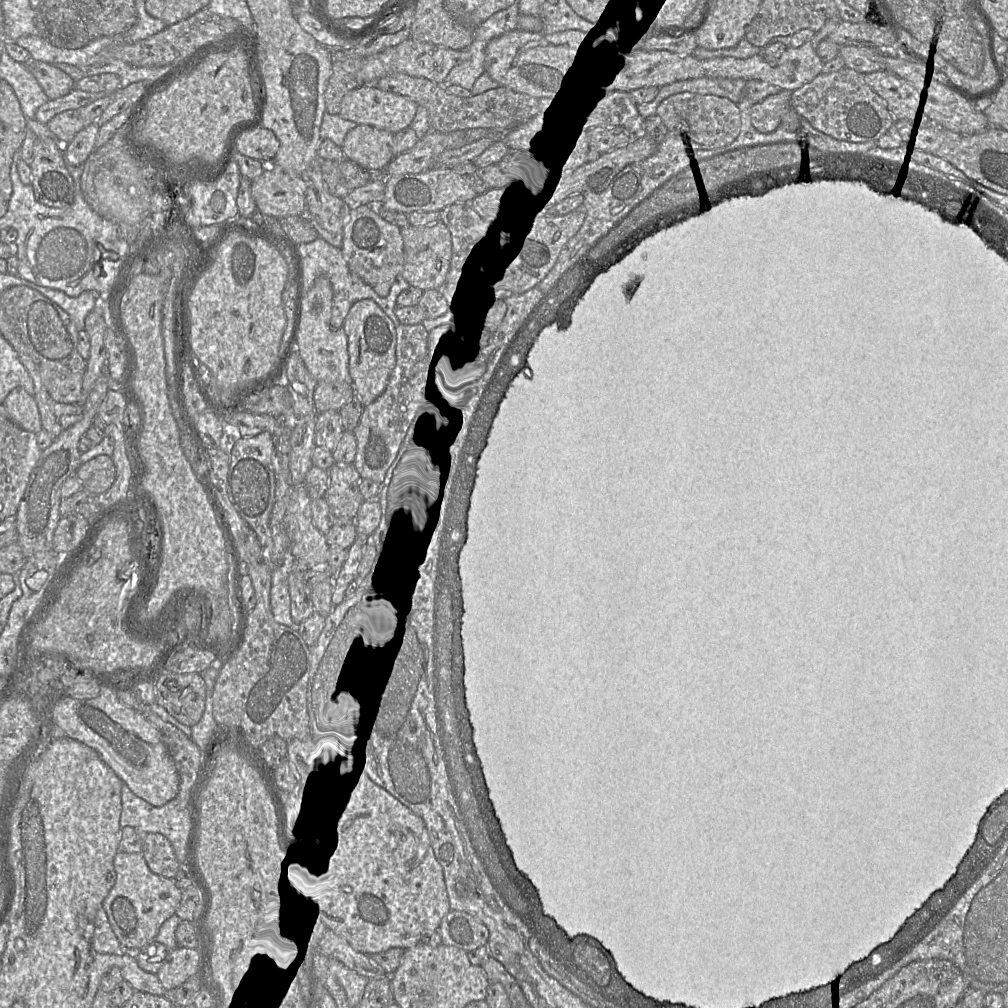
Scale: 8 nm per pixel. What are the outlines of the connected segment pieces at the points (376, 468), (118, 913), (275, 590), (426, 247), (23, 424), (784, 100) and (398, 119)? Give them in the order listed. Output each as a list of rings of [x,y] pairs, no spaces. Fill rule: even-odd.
[[[419,323],[400,324],[396,327],[396,364],[392,370],[385,391],[372,403],[364,407],[358,426],[353,431],[357,440],[354,467],[362,479],[382,483],[396,458],[404,437],[424,398],[423,390],[431,382],[434,367],[427,349],[427,333]]]
[[[118,851],[114,857],[116,881],[102,906],[111,928],[125,950],[140,950],[155,940],[161,925],[176,913],[182,890],[175,879],[153,873],[142,853]]]
[[[290,541],[290,552],[284,563],[279,568],[271,568],[272,571],[272,587],[270,590],[270,605],[274,620],[287,627],[293,626],[293,620],[291,618],[291,600],[288,588],[288,576],[294,569],[294,558],[291,554],[291,541]]]
[[[442,221],[433,224],[401,228],[404,242],[404,265],[402,276],[410,286],[423,291],[441,288],[446,283],[447,274],[453,253],[453,237]]]
[[[16,387],[11,390],[2,404],[9,419],[20,428],[33,433],[42,430],[37,402],[24,388]]]
[[[780,90],[753,104],[750,109],[753,127],[761,133],[774,131],[790,108],[790,94],[790,91]]]
[[[373,85],[359,86],[343,97],[339,116],[395,134],[410,127],[418,104],[406,96]]]

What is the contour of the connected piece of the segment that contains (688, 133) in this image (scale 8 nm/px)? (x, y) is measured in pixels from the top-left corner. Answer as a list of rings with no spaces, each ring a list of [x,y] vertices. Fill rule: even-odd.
[[[683,92],[664,99],[656,109],[668,129],[677,138],[696,149],[717,149],[730,144],[740,131],[737,103],[726,97]]]

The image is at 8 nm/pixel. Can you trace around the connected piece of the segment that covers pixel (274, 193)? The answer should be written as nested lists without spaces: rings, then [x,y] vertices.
[[[270,163],[258,178],[251,181],[251,195],[256,207],[263,214],[276,218],[301,215],[305,212],[306,182],[297,173],[287,173],[283,168]]]

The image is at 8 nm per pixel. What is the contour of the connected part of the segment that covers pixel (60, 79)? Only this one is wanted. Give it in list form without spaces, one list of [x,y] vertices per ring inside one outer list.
[[[31,61],[27,66],[49,100],[63,97],[74,89],[74,80],[55,65]]]

